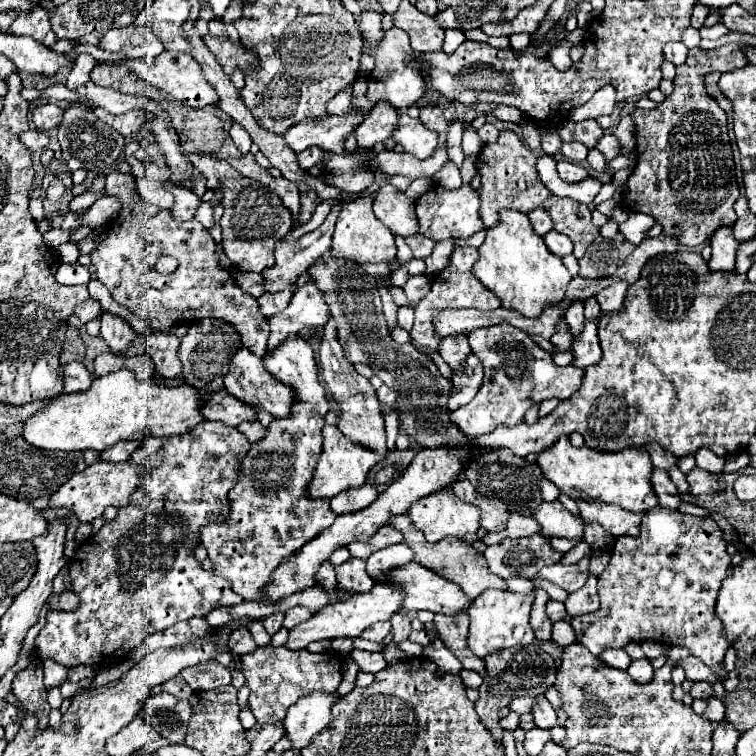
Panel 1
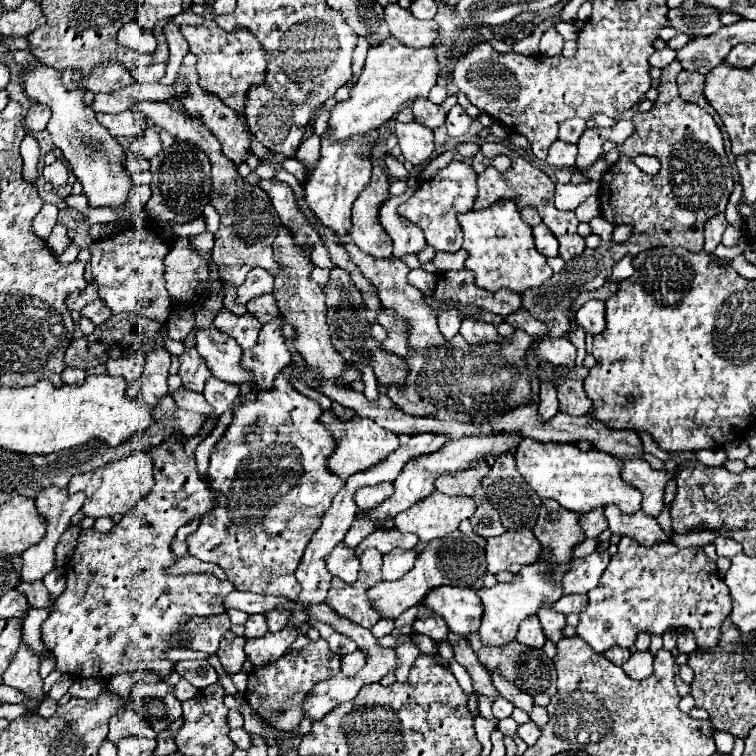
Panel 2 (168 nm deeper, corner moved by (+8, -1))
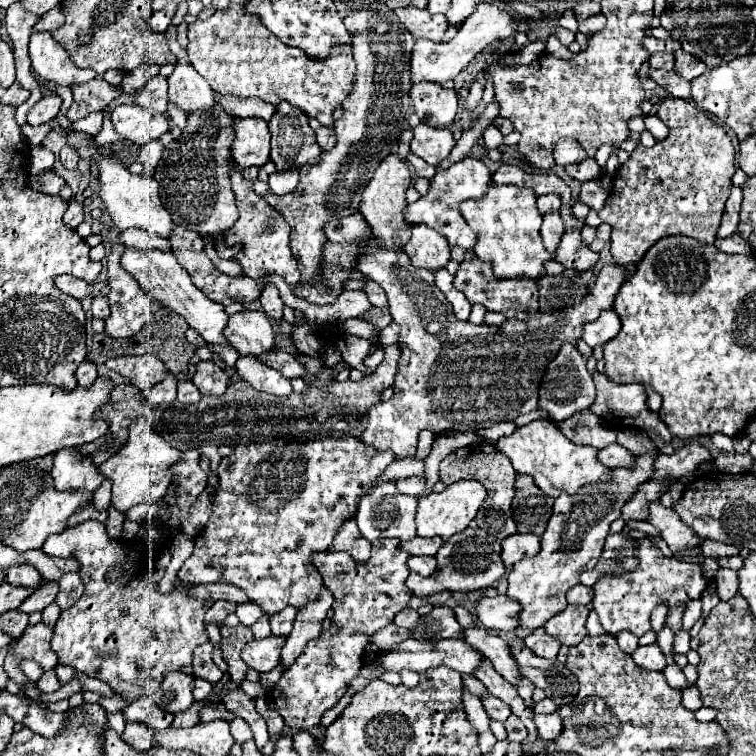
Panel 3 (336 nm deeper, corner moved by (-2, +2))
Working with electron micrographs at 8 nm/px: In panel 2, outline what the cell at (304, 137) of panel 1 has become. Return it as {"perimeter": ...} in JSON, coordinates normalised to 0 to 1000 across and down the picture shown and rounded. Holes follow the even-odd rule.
{"perimeter":[[[513,50],[503,61],[489,63],[481,95],[463,119],[466,127],[437,146],[434,167],[439,169],[439,183],[458,185],[468,177],[497,172],[508,161],[513,161],[534,138],[550,132],[553,127],[566,130],[569,116],[582,101],[582,74],[585,71],[577,63],[548,66],[526,50]]]}

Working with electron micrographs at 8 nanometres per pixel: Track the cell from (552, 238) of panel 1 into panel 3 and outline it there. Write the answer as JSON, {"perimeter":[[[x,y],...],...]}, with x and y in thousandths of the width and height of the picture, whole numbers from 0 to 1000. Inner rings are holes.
{"perimeter":[[[725,282],[720,287],[720,295],[717,295],[717,316],[720,316],[720,327],[728,337],[735,335],[738,324],[741,324],[741,313],[746,308],[746,298],[743,298],[743,290],[735,282]]]}

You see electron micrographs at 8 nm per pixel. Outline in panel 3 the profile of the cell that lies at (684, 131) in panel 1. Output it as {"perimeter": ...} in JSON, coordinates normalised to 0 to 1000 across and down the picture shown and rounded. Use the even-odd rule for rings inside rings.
{"perimeter":[[[878,120],[878,128],[870,139],[868,152],[878,160],[878,165],[886,171],[886,179],[878,187],[870,187],[865,194],[849,194],[844,192],[831,213],[820,218],[810,237],[810,253],[802,263],[802,271],[791,279],[794,290],[799,295],[810,298],[810,340],[817,351],[831,348],[847,348],[852,335],[876,313],[884,311],[910,311],[921,319],[929,319],[931,324],[942,324],[947,316],[947,303],[952,298],[958,269],[966,258],[968,231],[974,226],[971,218],[971,192],[963,179],[963,173],[937,157],[929,147],[918,142],[918,136],[902,134],[889,128],[884,120]]]}

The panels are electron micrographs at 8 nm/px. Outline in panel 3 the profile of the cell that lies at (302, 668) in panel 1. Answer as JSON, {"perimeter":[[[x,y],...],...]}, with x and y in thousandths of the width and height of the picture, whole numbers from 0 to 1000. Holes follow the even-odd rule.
{"perimeter":[[[519,713],[495,716],[492,734],[479,747],[471,747],[458,731],[415,731],[413,742],[442,787],[442,813],[437,832],[429,835],[426,843],[410,848],[389,880],[376,885],[368,906],[352,914],[352,922],[376,948],[378,962],[413,967],[423,956],[426,943],[444,933],[463,898],[474,893],[479,882],[479,864],[489,840],[519,824],[524,811],[540,806],[542,784],[534,774],[542,758],[537,747],[540,734],[526,726],[526,718],[529,716]]]}

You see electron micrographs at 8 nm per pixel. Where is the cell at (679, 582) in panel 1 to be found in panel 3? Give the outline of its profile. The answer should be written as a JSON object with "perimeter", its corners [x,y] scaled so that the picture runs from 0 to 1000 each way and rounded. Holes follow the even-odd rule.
{"perimeter":[[[857,713],[841,716],[841,742],[844,747],[836,755],[823,761],[799,761],[786,774],[786,808],[799,829],[799,835],[810,843],[817,843],[820,835],[833,835],[841,843],[849,843],[860,835],[860,816],[870,800],[881,800],[881,806],[910,803],[913,795],[929,790],[937,779],[939,766],[929,758],[923,745],[905,745],[894,737],[878,737]]]}

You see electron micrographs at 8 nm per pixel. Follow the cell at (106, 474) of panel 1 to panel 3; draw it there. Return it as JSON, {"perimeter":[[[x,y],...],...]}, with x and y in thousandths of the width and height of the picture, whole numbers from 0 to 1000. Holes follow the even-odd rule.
{"perimeter":[[[183,552],[172,562],[169,586],[151,604],[146,604],[130,618],[130,623],[148,636],[148,671],[167,679],[172,671],[185,665],[209,665],[220,655],[228,636],[225,615],[230,615],[238,602],[238,597],[233,597],[209,573],[198,567],[190,552]]]}

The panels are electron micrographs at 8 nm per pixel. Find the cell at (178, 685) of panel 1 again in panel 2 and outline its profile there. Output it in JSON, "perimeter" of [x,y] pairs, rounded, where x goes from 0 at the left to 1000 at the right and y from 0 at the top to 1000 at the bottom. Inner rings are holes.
{"perimeter":[[[243,897],[233,905],[233,923],[238,923],[241,929],[243,929],[243,926],[251,926],[254,921],[259,921],[259,915],[262,915],[262,913],[259,913],[254,905],[249,905]]]}

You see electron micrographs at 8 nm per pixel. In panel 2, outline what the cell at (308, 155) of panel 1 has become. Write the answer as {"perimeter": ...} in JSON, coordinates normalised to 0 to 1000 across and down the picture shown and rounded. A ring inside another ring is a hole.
{"perimeter":[[[413,177],[410,183],[405,183],[405,185],[397,190],[397,196],[394,196],[394,201],[392,201],[392,212],[399,214],[402,220],[407,220],[407,217],[418,214],[421,209],[423,209],[423,180]]]}

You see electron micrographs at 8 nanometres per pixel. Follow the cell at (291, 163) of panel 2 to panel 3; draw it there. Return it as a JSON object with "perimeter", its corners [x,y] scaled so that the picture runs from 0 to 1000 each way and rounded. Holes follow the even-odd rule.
{"perimeter":[[[376,224],[376,226],[365,226],[357,231],[354,245],[360,253],[365,255],[384,255],[392,250],[397,237],[397,226],[394,224]]]}

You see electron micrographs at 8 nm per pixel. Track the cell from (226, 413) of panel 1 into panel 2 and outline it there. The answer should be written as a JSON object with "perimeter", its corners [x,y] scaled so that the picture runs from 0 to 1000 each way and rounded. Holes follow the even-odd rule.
{"perimeter":[[[235,513],[225,519],[233,537],[241,542],[251,542],[251,545],[280,545],[280,537],[272,532],[272,526],[262,519],[254,519],[249,513]]]}

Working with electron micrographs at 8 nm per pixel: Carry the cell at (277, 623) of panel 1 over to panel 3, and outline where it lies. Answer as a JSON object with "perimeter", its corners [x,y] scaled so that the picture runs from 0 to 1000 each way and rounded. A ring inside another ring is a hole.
{"perimeter":[[[347,813],[333,829],[333,837],[336,837],[336,845],[349,845],[357,840],[357,824],[354,824],[354,813]]]}

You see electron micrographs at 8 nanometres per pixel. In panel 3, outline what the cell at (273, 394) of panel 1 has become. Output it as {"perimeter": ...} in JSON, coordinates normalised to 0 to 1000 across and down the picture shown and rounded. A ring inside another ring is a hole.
{"perimeter":[[[167,329],[161,337],[161,353],[188,377],[188,382],[193,388],[198,388],[198,393],[209,396],[217,406],[225,406],[228,411],[233,411],[235,417],[241,417],[246,422],[246,427],[259,435],[259,440],[275,454],[275,456],[294,456],[294,459],[307,459],[299,451],[296,435],[299,435],[299,425],[302,425],[302,414],[296,411],[296,403],[275,396],[254,372],[251,364],[238,353],[238,348],[233,345],[233,340],[228,335],[217,335],[209,329],[193,329],[193,332],[177,332],[177,329]]]}

